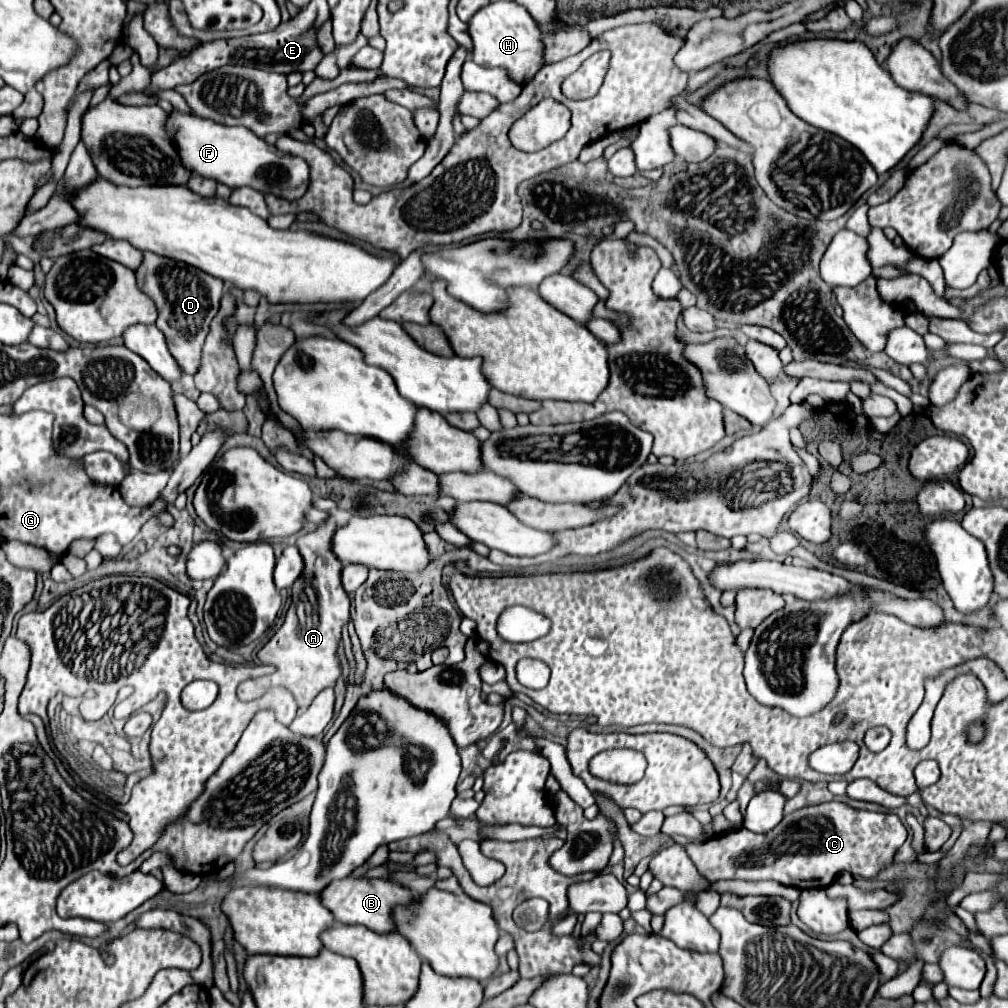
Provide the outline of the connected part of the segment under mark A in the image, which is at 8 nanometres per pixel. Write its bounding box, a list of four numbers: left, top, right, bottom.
[238,516,350,712]

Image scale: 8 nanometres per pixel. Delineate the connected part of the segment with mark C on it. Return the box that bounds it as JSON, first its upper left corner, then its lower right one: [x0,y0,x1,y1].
[686,803,906,890]

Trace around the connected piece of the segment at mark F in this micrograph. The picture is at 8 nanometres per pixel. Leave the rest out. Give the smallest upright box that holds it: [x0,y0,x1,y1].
[170,110,308,202]

